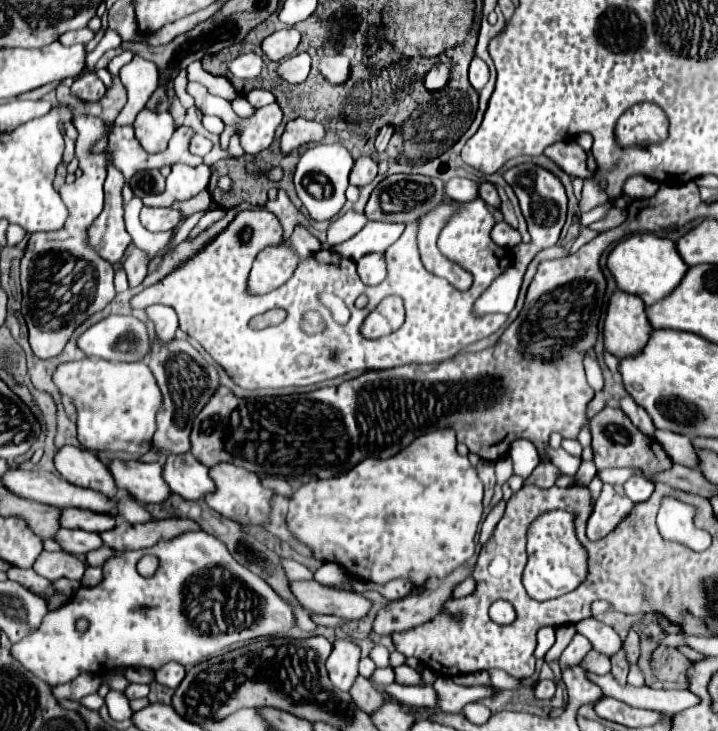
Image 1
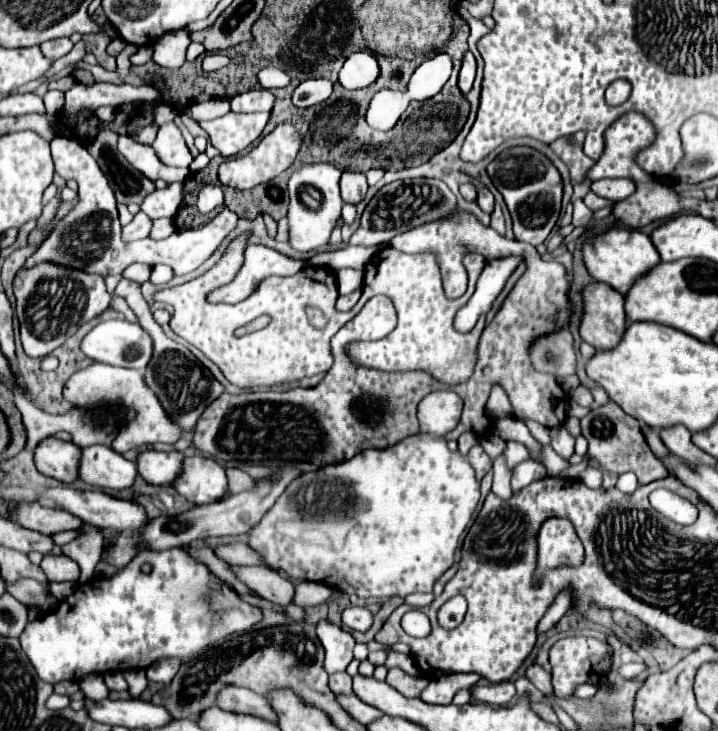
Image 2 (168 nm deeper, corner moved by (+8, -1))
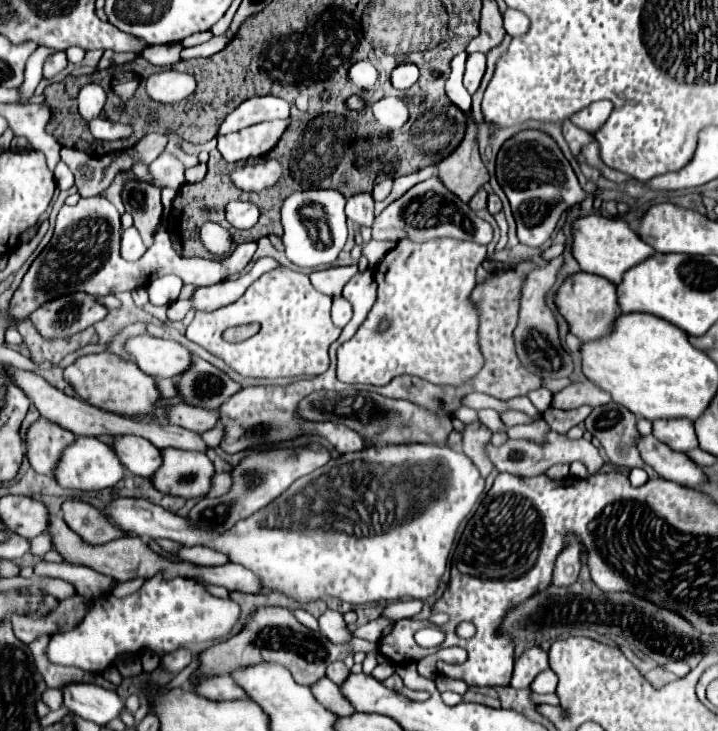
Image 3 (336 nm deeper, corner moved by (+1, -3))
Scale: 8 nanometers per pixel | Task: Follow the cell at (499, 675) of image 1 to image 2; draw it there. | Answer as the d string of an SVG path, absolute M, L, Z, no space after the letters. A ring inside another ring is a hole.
M454 673L454 675L442 675L440 679L432 679L428 687L420 693L420 699L432 705L448 705L452 703L452 697L460 689L470 689L476 685L482 677L476 673Z

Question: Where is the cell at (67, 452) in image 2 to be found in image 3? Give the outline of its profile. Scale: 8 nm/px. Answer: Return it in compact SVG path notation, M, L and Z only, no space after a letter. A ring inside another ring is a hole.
M39 417L29 429L25 439L25 455L37 473L51 475L61 451L75 439L75 435L45 417Z

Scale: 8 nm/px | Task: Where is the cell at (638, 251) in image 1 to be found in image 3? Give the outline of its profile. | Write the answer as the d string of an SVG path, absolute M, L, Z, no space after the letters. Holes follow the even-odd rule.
M599 213L579 217L573 223L571 233L573 233L571 253L573 253L575 261L579 263L581 271L601 275L615 285L621 281L621 277L627 269L631 269L633 265L641 263L643 259L647 259L655 253L653 247L643 243L639 239L639 235L623 219L609 219L609 217L603 217Z

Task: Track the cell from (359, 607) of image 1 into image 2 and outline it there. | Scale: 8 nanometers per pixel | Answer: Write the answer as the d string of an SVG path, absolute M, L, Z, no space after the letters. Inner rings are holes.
M236 567L234 571L260 597L278 605L294 605L294 583L280 573L266 567Z

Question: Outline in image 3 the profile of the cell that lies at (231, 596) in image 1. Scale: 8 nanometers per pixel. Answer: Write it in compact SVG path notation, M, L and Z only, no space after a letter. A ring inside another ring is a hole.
M149 579L135 595L117 599L105 595L97 599L85 619L71 631L51 635L47 657L57 665L71 665L85 671L101 673L113 665L119 655L137 655L141 649L151 649L157 655L167 655L179 647L207 643L231 633L239 619L239 605L231 599L209 595L201 583L193 579L163 581Z

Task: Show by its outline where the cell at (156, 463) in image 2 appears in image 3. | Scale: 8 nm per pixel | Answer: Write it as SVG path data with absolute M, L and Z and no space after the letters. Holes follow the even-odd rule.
M113 437L111 449L115 449L115 455L119 457L119 461L123 461L123 467L133 475L147 479L161 467L159 449L143 437Z

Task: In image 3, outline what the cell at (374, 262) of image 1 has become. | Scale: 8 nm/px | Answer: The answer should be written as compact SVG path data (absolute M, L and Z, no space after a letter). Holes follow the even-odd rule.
M337 297L337 299L333 301L333 323L335 323L337 327L345 327L347 321L351 319L351 315L353 315L351 303L349 303L347 299L343 299L343 297Z

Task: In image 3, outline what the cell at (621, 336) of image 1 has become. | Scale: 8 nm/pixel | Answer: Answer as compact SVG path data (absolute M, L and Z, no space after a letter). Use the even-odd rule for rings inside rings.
M575 273L569 275L563 285L555 291L553 301L559 309L559 313L565 317L565 321L569 323L569 329L575 337L579 337L579 341L587 343L593 339L599 339L603 335L607 335L611 331L611 325L615 321L615 317L619 315L619 307L617 307L617 289L611 281L599 277L599 275L591 275L591 273Z

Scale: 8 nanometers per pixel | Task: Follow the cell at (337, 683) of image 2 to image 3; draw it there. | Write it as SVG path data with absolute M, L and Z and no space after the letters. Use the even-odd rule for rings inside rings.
M335 661L335 663L331 663L329 667L327 667L327 673L325 673L333 683L337 683L337 685L341 685L345 679L347 679L347 675L349 675L349 669L345 667L345 663L343 661Z

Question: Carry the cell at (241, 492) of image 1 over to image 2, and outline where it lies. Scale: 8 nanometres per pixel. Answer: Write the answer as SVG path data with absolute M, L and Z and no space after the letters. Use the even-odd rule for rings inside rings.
M202 455L184 459L184 471L174 481L174 489L194 505L216 503L230 495L224 467Z

